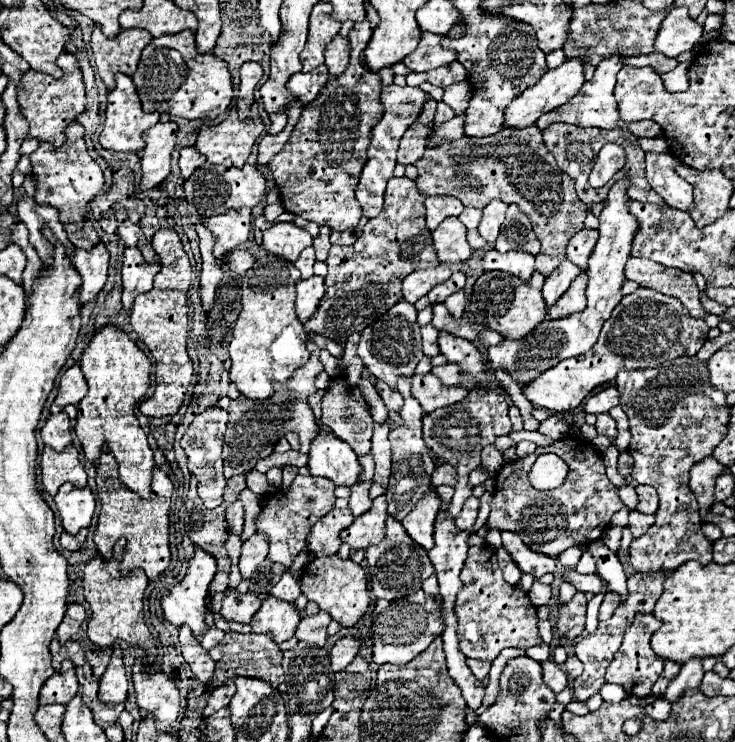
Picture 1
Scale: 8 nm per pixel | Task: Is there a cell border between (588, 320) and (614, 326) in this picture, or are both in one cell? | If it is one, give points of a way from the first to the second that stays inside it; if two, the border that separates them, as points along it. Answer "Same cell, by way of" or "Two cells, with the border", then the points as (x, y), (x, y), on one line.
Two cells, with the border (556, 364), (562, 360), (584, 355), (594, 347), (594, 344), (599, 340), (604, 322), (610, 318), (614, 308), (622, 300), (623, 295)

